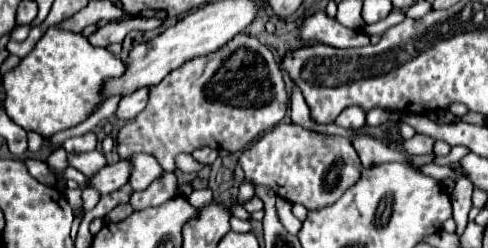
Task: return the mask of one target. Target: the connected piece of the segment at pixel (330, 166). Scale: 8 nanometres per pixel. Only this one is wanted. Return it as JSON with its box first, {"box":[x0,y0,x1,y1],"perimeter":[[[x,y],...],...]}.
{"box":[240,125,362,209],"perimeter":[[[276,125],[262,139],[252,143],[240,157],[246,179],[270,187],[278,197],[290,203],[302,203],[306,209],[322,209],[338,201],[362,173],[360,159],[350,137],[310,133],[298,125]]]}

